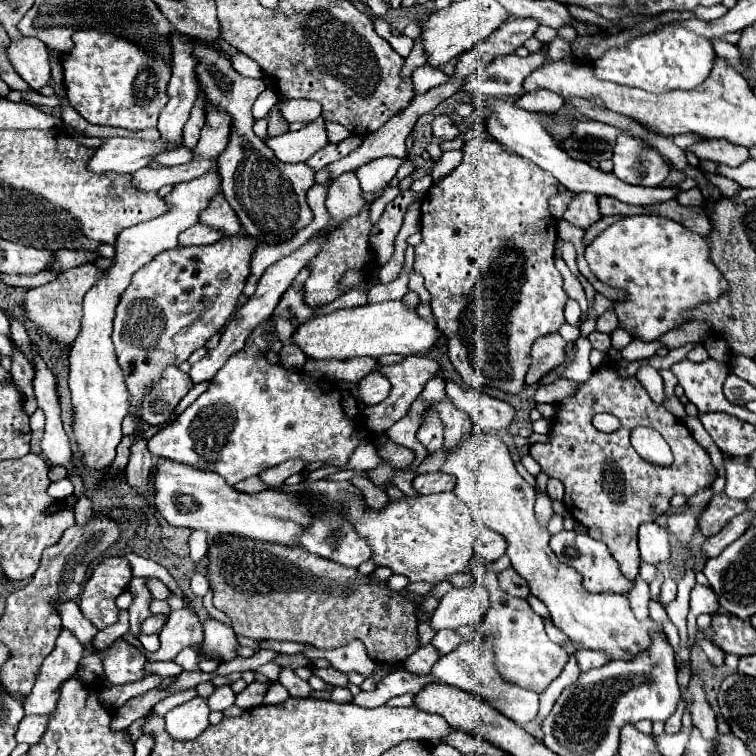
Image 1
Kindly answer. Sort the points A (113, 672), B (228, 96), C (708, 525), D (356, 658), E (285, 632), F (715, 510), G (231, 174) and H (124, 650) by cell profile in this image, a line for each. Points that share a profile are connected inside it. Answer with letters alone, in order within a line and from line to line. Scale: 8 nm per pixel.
A H
B G
C F
D
E

